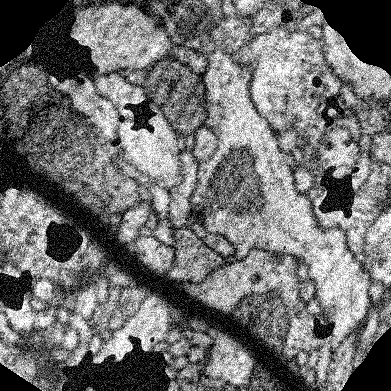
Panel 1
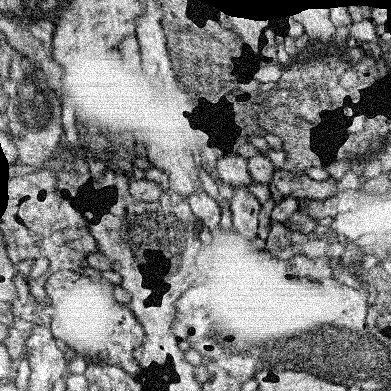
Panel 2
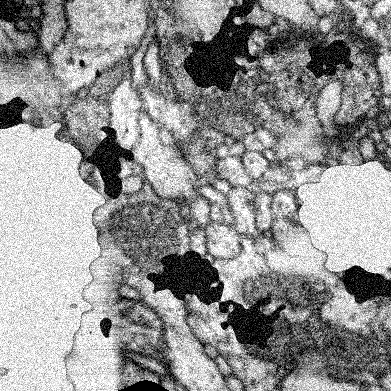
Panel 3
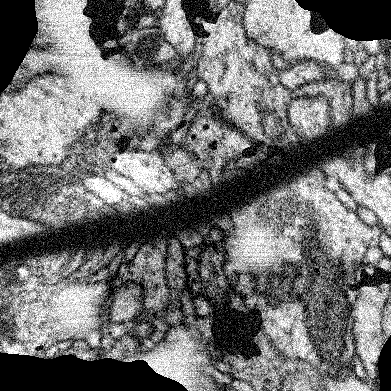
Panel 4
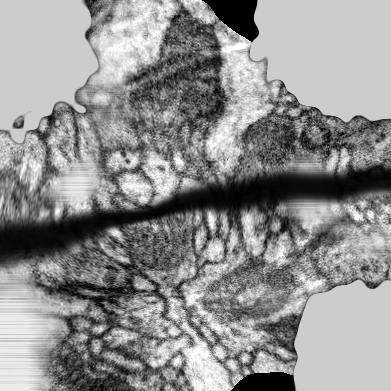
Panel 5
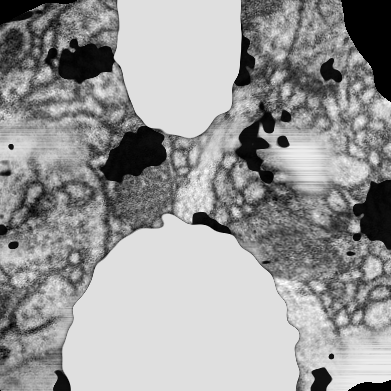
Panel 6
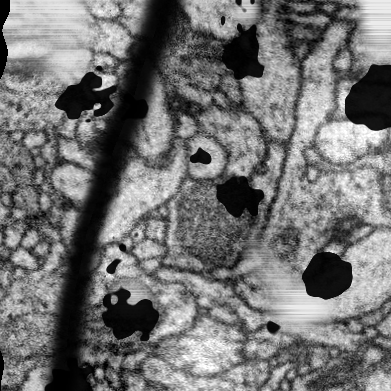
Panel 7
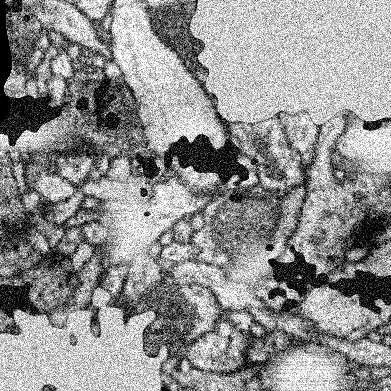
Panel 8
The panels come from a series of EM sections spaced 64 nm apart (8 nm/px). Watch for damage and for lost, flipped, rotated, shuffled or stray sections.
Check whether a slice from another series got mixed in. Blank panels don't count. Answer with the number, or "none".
none

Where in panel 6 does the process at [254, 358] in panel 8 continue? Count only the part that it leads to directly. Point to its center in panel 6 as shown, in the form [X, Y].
[65, 88]

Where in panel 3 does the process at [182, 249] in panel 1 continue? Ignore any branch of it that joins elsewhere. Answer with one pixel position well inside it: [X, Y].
[221, 241]

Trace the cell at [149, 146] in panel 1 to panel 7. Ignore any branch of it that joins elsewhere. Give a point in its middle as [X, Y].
[140, 187]

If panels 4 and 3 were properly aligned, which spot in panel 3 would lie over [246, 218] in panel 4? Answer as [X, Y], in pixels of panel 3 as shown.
[253, 266]

